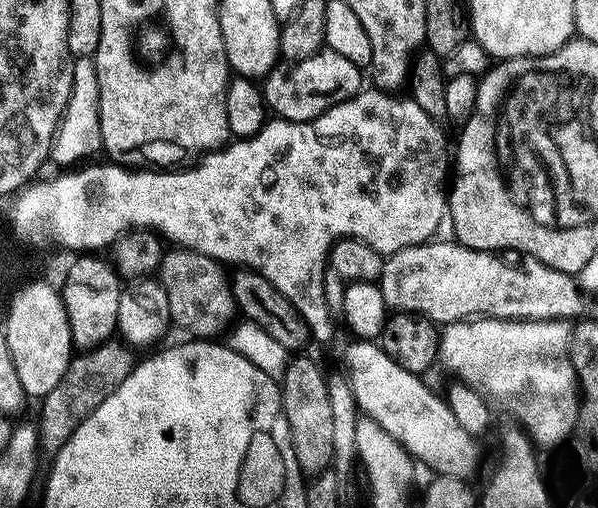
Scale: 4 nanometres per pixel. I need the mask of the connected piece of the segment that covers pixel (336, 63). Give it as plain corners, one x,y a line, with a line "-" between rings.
323,49
291,67
275,66
274,70
265,76
264,98
267,108
277,118
289,119
292,123
308,123
328,109
354,98
363,90
362,75
363,68
352,65
352,61
340,57
340,53

